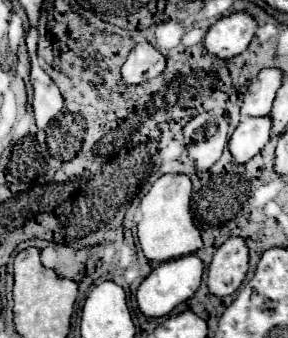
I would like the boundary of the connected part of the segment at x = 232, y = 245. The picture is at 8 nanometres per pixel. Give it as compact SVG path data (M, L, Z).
M230 237L218 247L208 265L208 291L216 297L232 295L248 273L248 247L240 237Z

